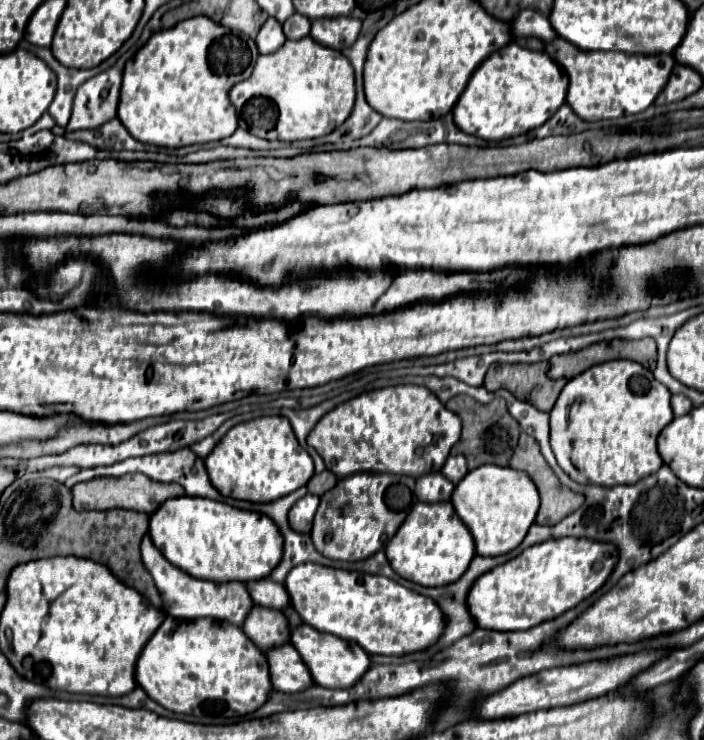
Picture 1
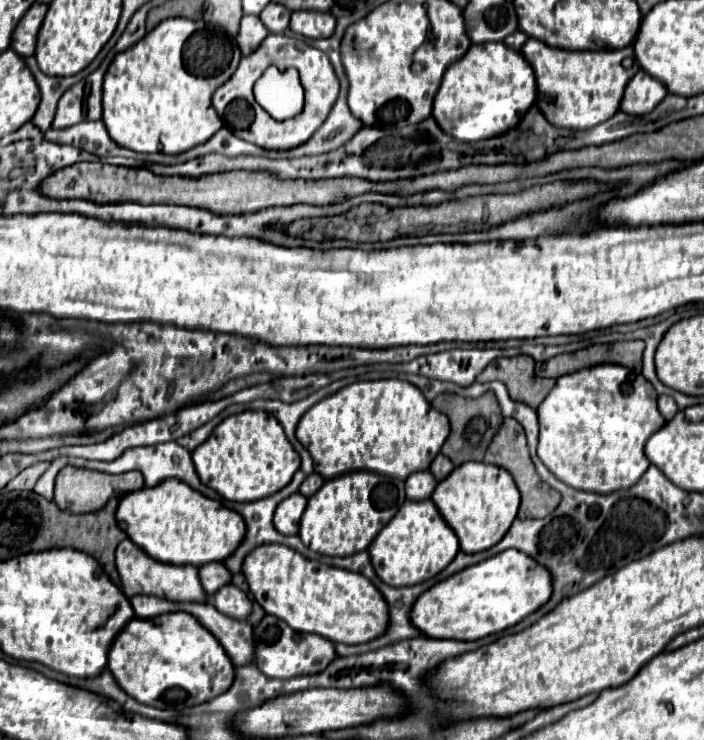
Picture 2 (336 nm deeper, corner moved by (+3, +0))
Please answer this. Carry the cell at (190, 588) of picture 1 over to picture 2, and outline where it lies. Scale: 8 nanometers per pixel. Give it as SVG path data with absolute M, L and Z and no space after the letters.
M129 539L119 543L115 559L117 559L117 571L119 571L121 589L123 589L125 597L155 595L155 597L161 597L161 599L165 597L169 601L197 601L197 603L199 601L207 601L207 595L201 589L195 565L169 565L169 563L161 563L161 561L145 555L145 551L141 547L137 547Z

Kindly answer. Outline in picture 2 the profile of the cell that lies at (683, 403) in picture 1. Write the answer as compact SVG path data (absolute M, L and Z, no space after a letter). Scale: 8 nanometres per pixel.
M661 395L657 399L657 407L659 407L659 413L665 417L665 421L671 421L677 413L677 405L675 405L673 397L667 397L667 395Z

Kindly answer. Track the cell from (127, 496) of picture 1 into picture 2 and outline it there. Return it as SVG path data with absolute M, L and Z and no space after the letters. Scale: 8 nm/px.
M63 467L55 479L55 497L53 501L61 511L69 513L91 513L101 509L109 497L121 497L133 489L143 487L143 477L137 471L131 473L121 473L121 475L109 475L101 471L91 471L91 469L79 469L79 467Z

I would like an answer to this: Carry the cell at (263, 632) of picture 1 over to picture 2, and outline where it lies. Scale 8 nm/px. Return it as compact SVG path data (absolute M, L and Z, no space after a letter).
M233 583L223 585L213 595L213 605L217 611L221 611L223 615L229 615L233 619L245 619L251 613L249 597L239 587L235 587Z

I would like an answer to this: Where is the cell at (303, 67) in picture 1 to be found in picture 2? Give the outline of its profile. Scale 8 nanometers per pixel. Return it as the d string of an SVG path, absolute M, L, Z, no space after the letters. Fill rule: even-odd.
M271 33L263 39L263 43L251 55L241 59L233 77L213 93L213 107L215 107L217 115L223 119L223 123L229 129L233 129L233 133L239 139L259 145L263 149L285 151L285 149L293 149L293 147L303 145L321 127L321 123L329 115L329 109L333 107L333 101L337 99L337 93L339 93L339 81L337 81L333 67L323 51L309 47L301 39ZM265 65L277 65L277 69L281 69L281 71L285 71L289 67L299 69L301 83L305 89L305 107L297 117L287 119L287 121L273 121L273 117L269 117L253 101L253 83L261 77L261 73L265 71Z

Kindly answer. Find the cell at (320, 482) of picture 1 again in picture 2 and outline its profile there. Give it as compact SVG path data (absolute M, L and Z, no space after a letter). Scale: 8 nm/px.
M311 473L303 483L301 483L301 487L299 487L299 491L305 495L305 497L311 497L321 485L323 485L323 477L319 475L319 473Z

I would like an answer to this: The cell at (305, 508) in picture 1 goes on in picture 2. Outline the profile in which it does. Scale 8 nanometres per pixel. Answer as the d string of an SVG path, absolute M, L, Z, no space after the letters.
M293 493L291 497L283 499L275 509L275 517L273 517L275 529L283 535L297 535L305 505L307 505L307 497L303 497L301 493Z

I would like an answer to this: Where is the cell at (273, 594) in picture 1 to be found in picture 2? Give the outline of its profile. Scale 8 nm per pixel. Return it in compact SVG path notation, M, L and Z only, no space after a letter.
M223 563L201 565L199 579L201 579L201 587L205 589L205 593L213 595L217 589L221 589L223 585L227 585L231 581L231 573L225 569Z

